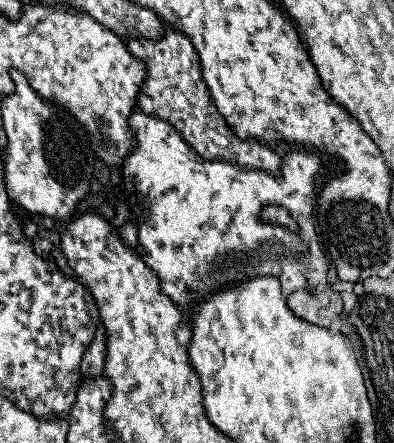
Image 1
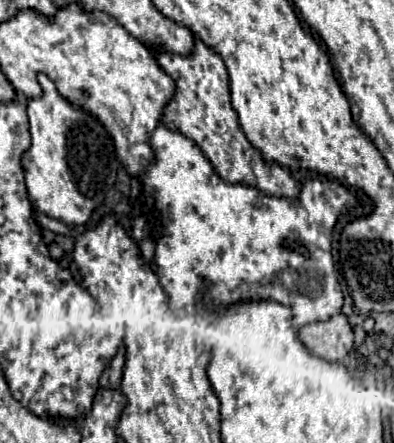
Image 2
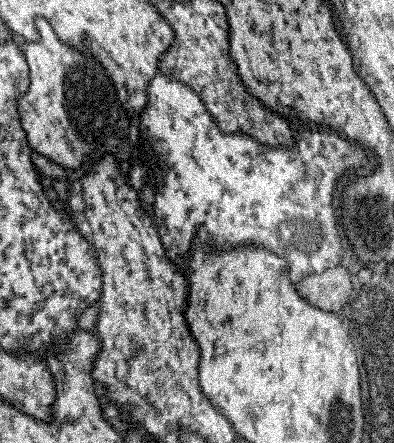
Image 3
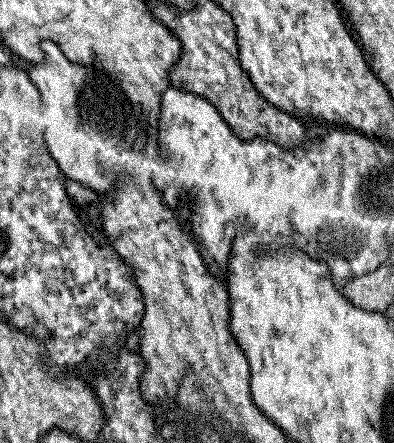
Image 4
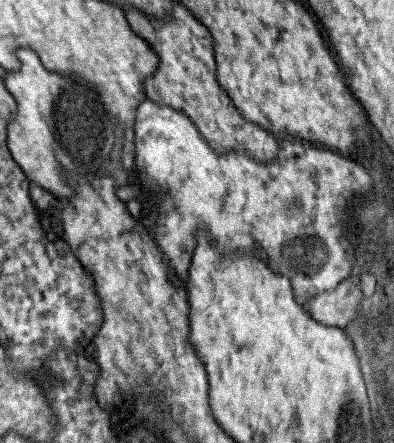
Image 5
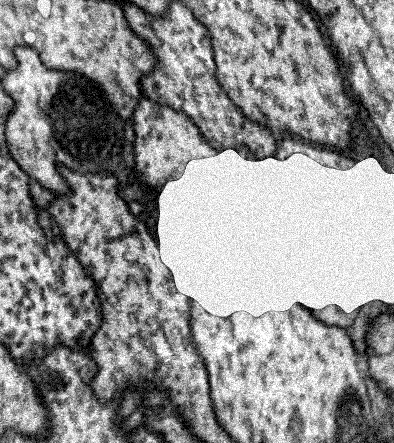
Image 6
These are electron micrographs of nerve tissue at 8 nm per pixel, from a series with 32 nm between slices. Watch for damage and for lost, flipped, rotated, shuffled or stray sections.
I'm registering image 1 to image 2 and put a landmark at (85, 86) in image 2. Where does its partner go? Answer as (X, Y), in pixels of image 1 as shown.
(54, 76)

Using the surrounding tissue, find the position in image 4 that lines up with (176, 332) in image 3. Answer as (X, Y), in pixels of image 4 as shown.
(223, 348)

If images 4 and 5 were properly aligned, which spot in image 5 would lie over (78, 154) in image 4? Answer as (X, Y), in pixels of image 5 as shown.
(42, 163)

